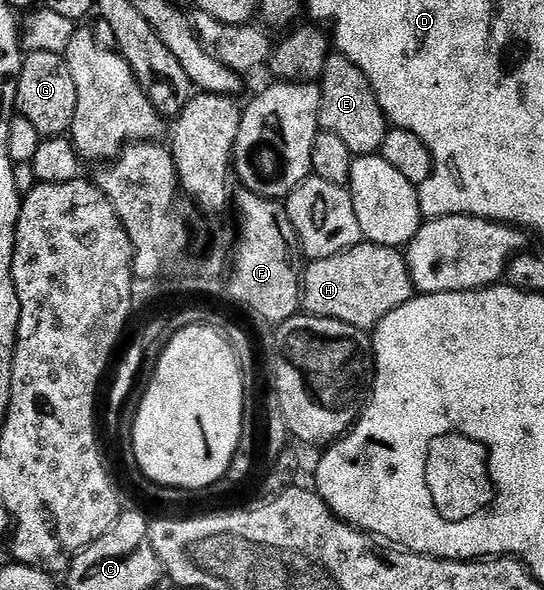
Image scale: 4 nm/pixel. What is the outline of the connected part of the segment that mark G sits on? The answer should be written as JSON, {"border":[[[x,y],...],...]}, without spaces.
{"border":[[[34,52],[27,55],[20,63],[20,76],[16,79],[16,105],[19,117],[30,120],[34,128],[38,128],[41,139],[58,138],[67,135],[72,129],[74,108],[78,108],[78,92],[74,89],[74,76],[70,76],[70,68],[63,54],[54,52]]]}

